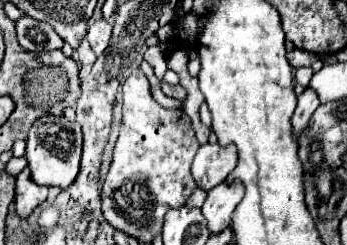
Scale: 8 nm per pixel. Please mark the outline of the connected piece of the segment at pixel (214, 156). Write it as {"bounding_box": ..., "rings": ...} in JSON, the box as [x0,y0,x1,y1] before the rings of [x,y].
{"bounding_box":[193,144,237,192],"rings":[[[219,144],[201,146],[193,160],[193,178],[197,186],[205,192],[225,182],[229,172],[235,168],[237,156],[233,148],[221,148]]]}

